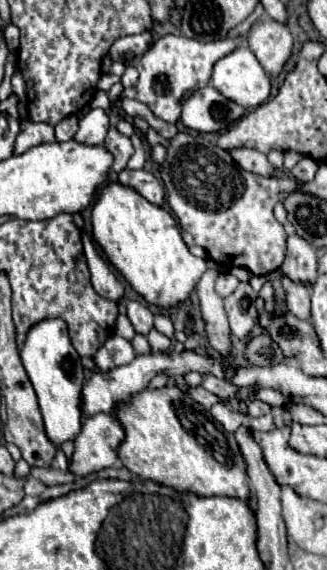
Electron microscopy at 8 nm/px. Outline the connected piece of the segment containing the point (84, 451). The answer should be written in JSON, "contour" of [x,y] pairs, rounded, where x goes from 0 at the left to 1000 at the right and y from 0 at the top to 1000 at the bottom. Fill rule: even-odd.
{"contour":[[[297,726],[260,733],[248,758],[229,768],[211,828],[229,835],[266,835],[278,828],[346,818],[358,811],[352,786],[370,772],[376,754],[346,726]]]}

